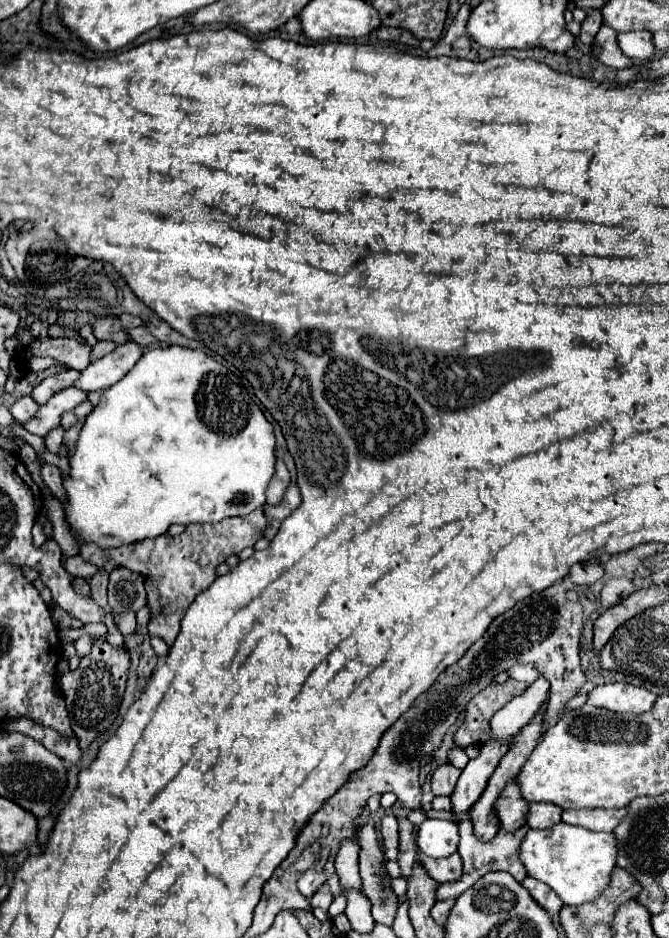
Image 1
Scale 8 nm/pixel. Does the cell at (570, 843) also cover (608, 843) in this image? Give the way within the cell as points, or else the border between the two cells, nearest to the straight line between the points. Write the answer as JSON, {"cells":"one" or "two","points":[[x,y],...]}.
{"cells":"one","points":[[578,853]]}

